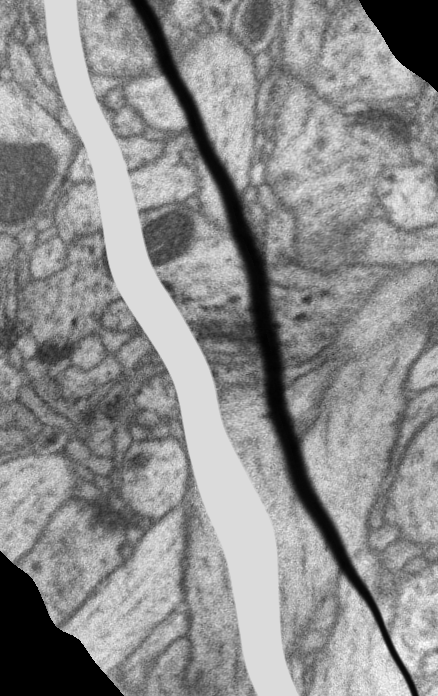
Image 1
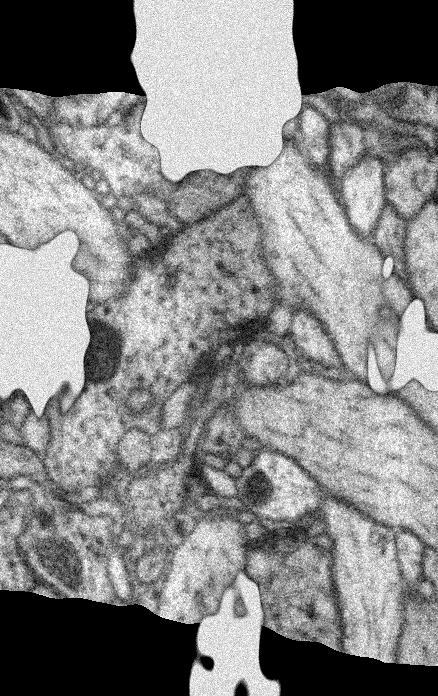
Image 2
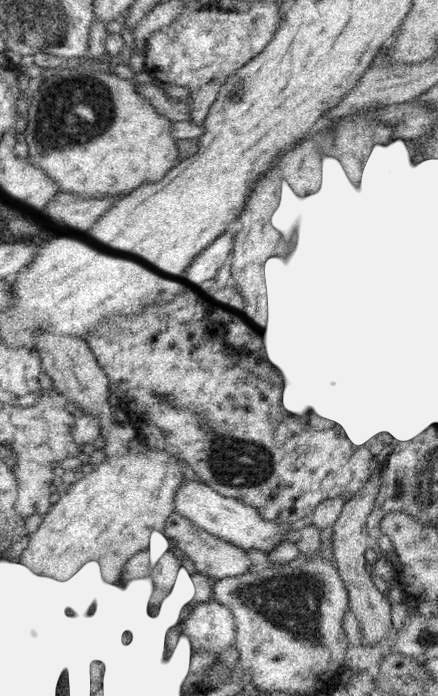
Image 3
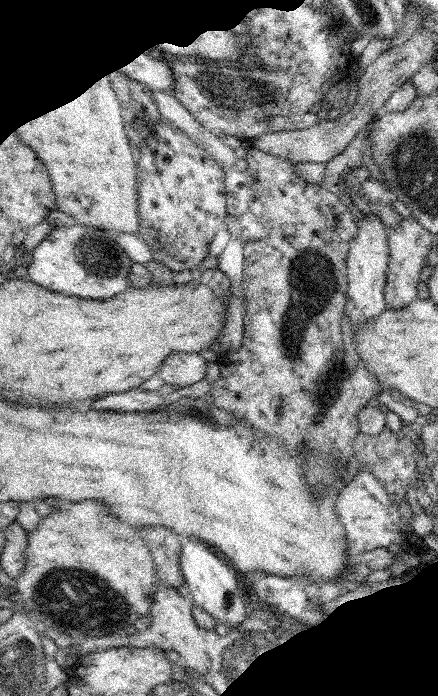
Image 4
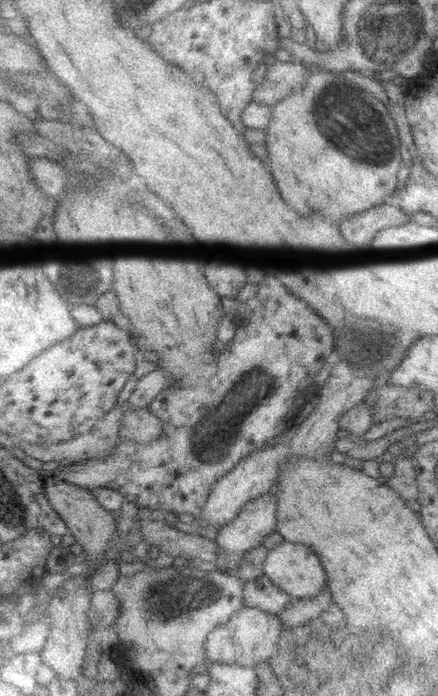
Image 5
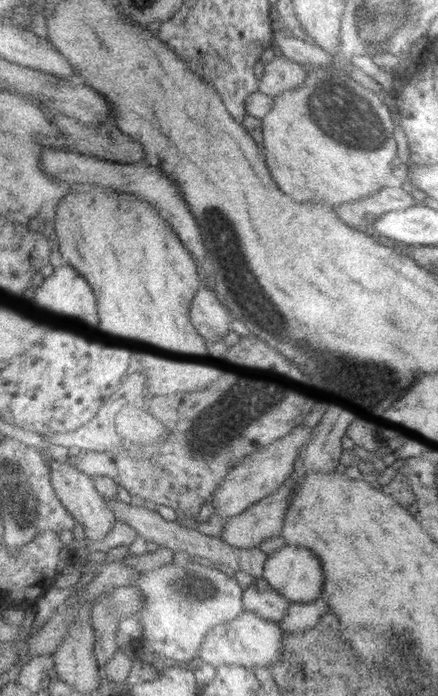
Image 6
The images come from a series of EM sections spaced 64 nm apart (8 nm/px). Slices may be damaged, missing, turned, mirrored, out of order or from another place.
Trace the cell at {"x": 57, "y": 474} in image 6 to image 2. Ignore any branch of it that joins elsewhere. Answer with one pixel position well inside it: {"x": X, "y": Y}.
{"x": 5, "y": 459}

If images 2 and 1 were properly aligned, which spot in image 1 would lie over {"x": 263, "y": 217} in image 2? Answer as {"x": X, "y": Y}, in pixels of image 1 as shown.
{"x": 365, "y": 299}

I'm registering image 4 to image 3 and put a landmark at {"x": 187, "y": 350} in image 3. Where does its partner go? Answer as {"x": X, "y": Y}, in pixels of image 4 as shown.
{"x": 249, "y": 374}

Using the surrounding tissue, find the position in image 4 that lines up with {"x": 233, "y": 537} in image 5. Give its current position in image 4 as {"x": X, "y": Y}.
{"x": 399, "y": 255}

